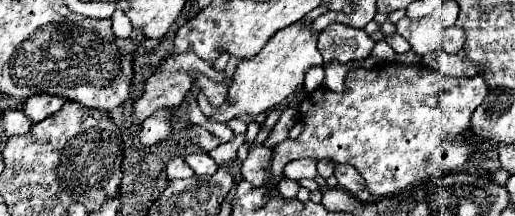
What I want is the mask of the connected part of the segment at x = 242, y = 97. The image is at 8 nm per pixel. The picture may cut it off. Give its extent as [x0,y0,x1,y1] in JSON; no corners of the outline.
[198,22,320,122]

